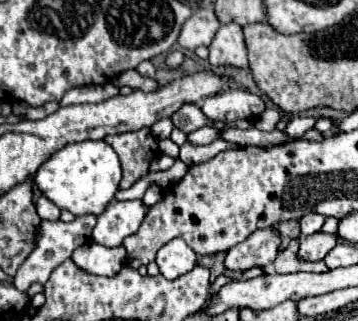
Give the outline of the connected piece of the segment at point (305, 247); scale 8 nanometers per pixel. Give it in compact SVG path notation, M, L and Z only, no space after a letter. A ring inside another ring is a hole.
M317 231L317 233L307 235L307 237L301 239L299 257L303 261L321 261L335 245L337 245L335 235L327 235L323 231Z

